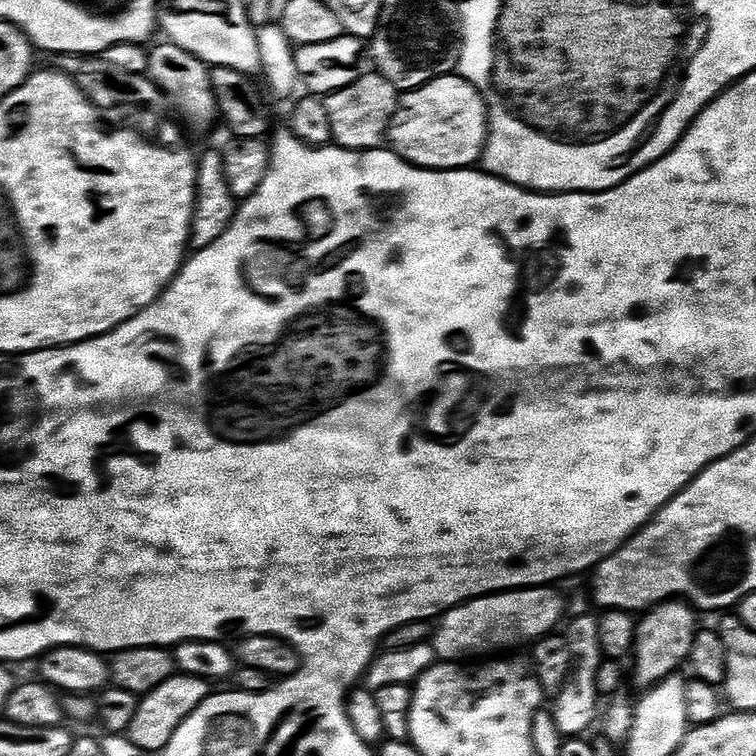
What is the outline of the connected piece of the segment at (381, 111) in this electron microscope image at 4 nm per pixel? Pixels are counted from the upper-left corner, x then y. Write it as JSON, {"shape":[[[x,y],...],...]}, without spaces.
{"shape":[[[375,70],[365,71],[350,86],[332,92],[324,100],[326,114],[330,114],[333,141],[341,148],[368,152],[385,143],[392,116],[396,113],[398,89]]]}

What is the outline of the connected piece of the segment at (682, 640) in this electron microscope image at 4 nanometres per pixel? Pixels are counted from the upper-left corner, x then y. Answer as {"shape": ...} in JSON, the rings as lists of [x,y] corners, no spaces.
{"shape":[[[673,598],[656,604],[647,609],[639,617],[636,625],[636,647],[634,649],[634,661],[636,660],[636,684],[640,690],[647,690],[653,684],[664,680],[667,676],[679,673],[680,667],[685,667],[690,646],[694,646],[694,638],[698,631],[696,625],[697,609],[691,604]]]}

